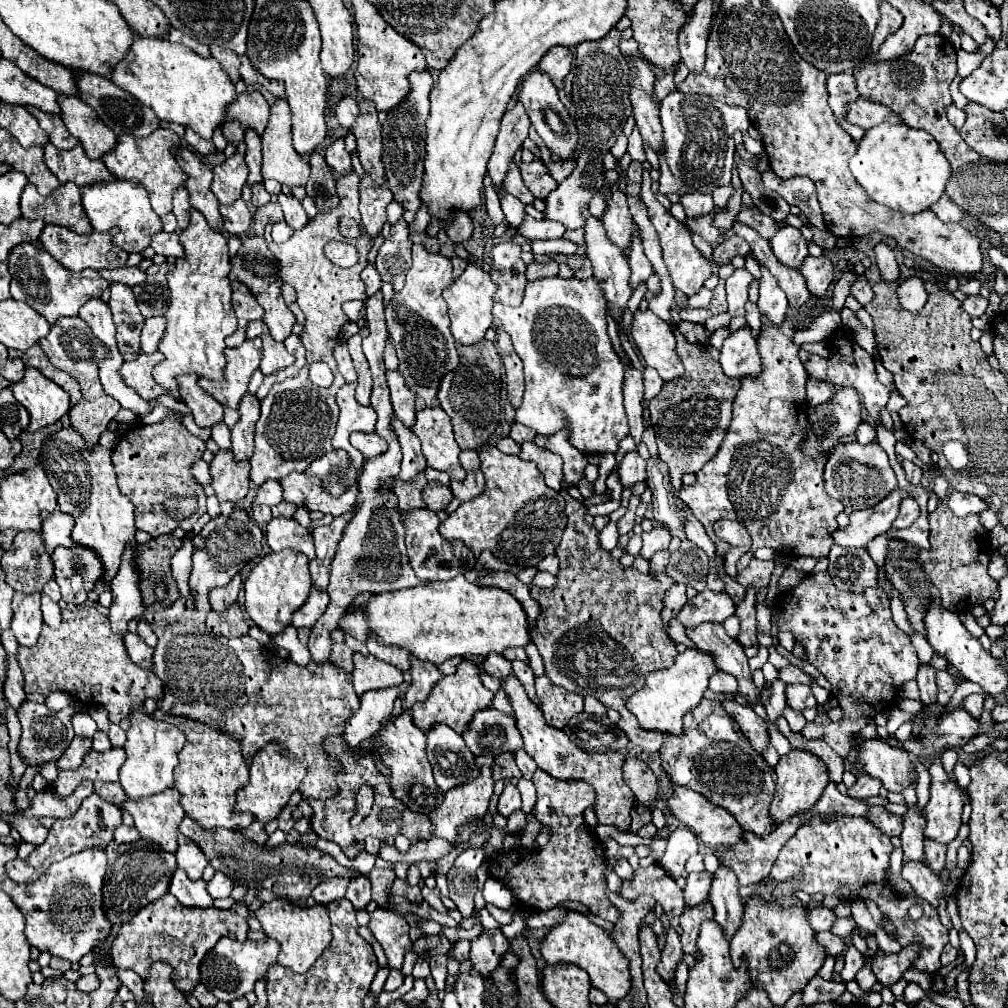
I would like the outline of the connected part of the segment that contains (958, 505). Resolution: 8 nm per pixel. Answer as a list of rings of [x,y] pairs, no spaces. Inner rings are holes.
[[[951,491],[947,497],[947,505],[953,511],[953,515],[957,517],[965,517],[969,513],[979,513],[983,509],[989,509],[989,505],[985,505],[983,499],[979,499],[977,495],[969,495],[969,493],[957,493]]]

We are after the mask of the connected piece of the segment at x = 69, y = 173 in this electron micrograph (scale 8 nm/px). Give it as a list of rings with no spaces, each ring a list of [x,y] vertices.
[[[45,145],[45,161],[53,175],[59,179],[59,183],[75,183],[75,185],[93,185],[101,181],[115,181],[115,177],[107,171],[105,163],[101,159],[91,161],[83,147],[77,145],[71,151],[55,149],[55,145]]]

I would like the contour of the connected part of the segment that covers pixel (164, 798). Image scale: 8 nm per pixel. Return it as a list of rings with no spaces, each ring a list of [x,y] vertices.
[[[167,789],[155,797],[147,797],[147,801],[139,801],[139,805],[123,805],[123,809],[133,815],[135,829],[143,841],[153,843],[167,853],[177,851],[179,823],[185,817],[183,807],[179,805],[179,793]]]

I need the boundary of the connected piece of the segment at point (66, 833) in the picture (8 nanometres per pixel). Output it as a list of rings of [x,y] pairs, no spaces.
[[[93,793],[91,797],[87,797],[79,811],[67,819],[57,819],[53,823],[53,827],[49,829],[49,835],[45,839],[45,843],[41,843],[39,847],[35,847],[31,851],[31,855],[27,859],[17,859],[13,861],[11,865],[7,863],[7,873],[13,881],[19,881],[19,883],[27,883],[27,881],[35,881],[39,879],[51,863],[55,861],[61,861],[69,855],[75,855],[79,853],[81,849],[107,849],[107,845],[113,841],[113,831],[121,825],[121,809],[113,803],[107,803],[105,799],[101,799],[97,793]]]

